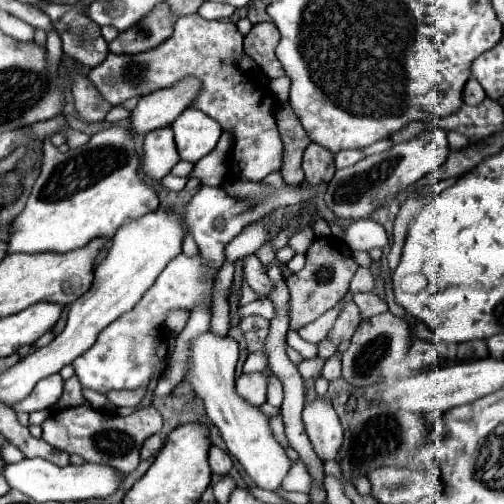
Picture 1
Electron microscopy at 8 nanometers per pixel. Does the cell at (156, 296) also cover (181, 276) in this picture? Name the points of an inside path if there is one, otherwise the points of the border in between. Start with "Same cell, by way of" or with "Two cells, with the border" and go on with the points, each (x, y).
Same cell, by way of (161, 285)

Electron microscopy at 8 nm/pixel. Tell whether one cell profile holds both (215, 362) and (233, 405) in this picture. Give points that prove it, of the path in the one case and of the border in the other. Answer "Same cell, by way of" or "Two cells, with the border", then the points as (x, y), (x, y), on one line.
Same cell, by way of (211, 388)

